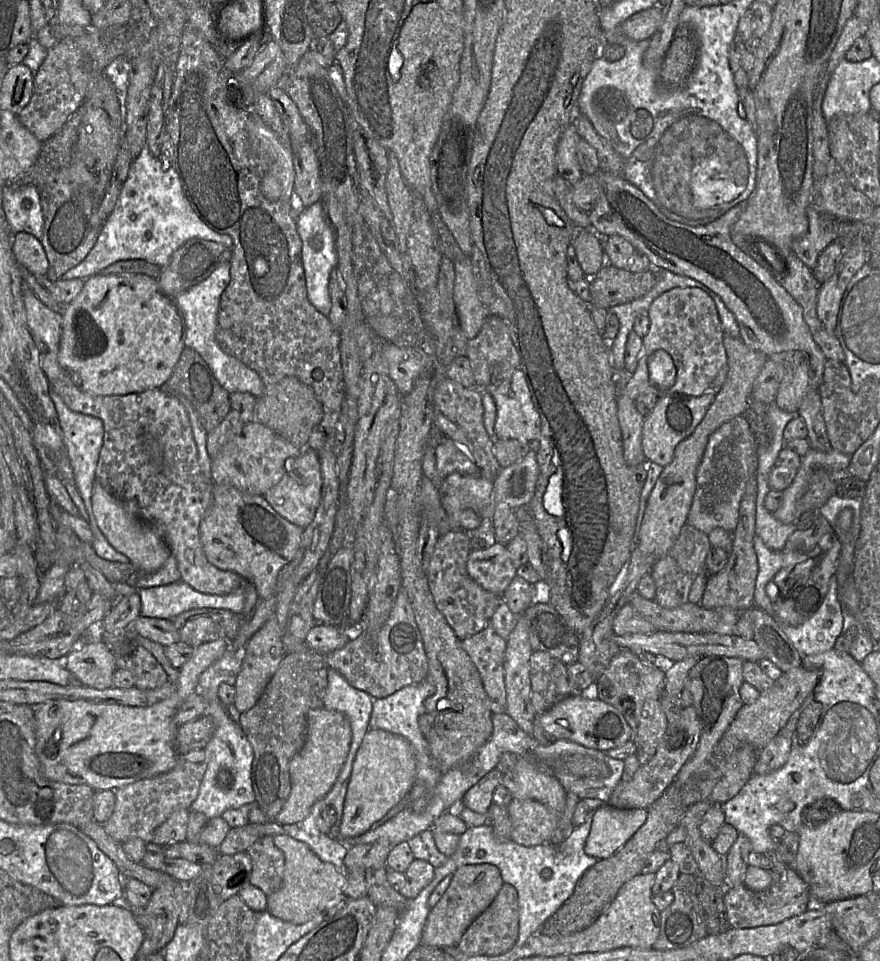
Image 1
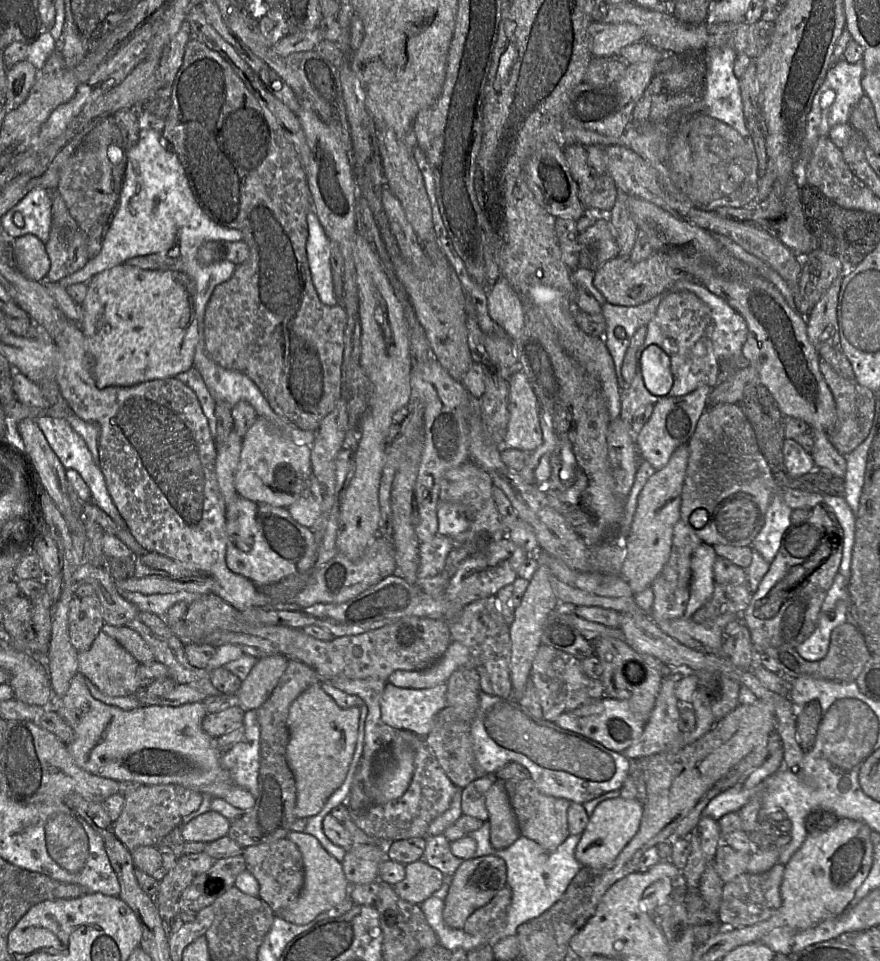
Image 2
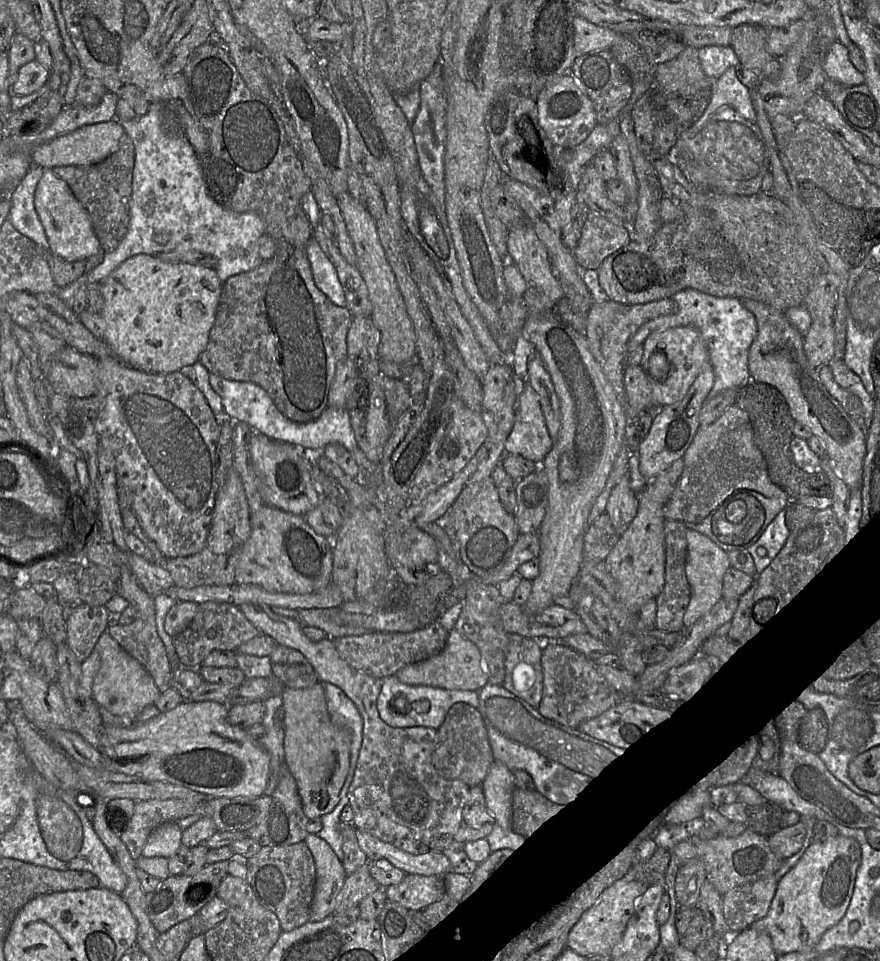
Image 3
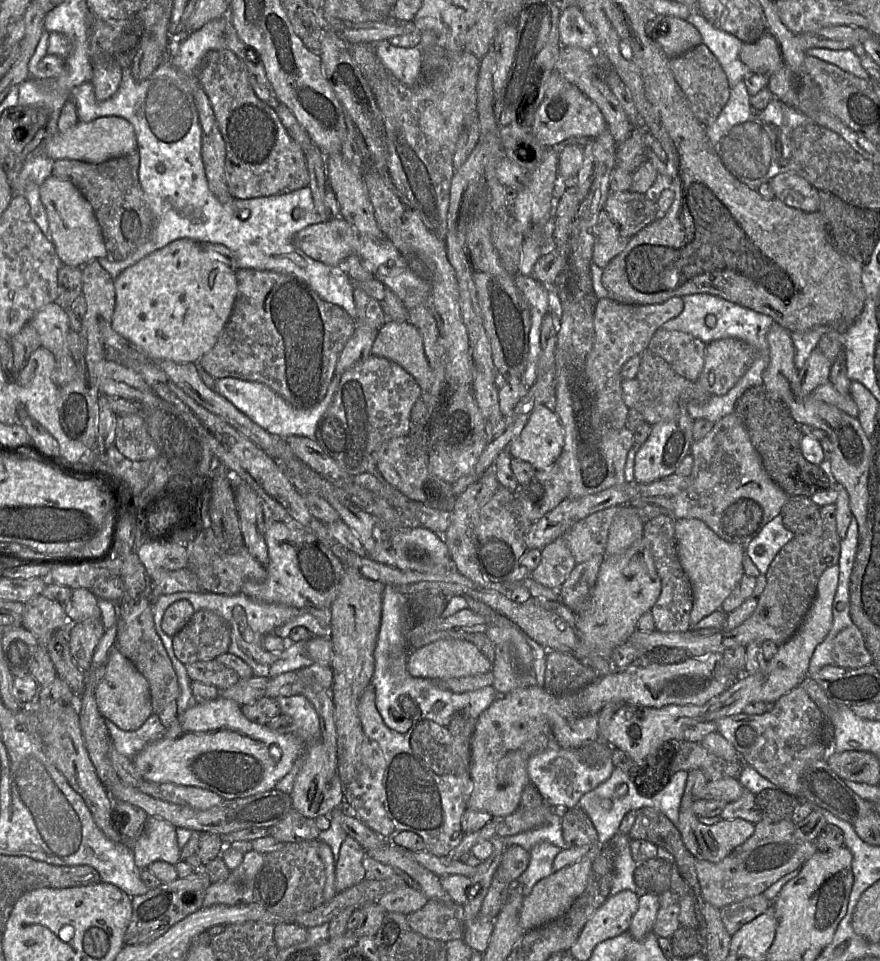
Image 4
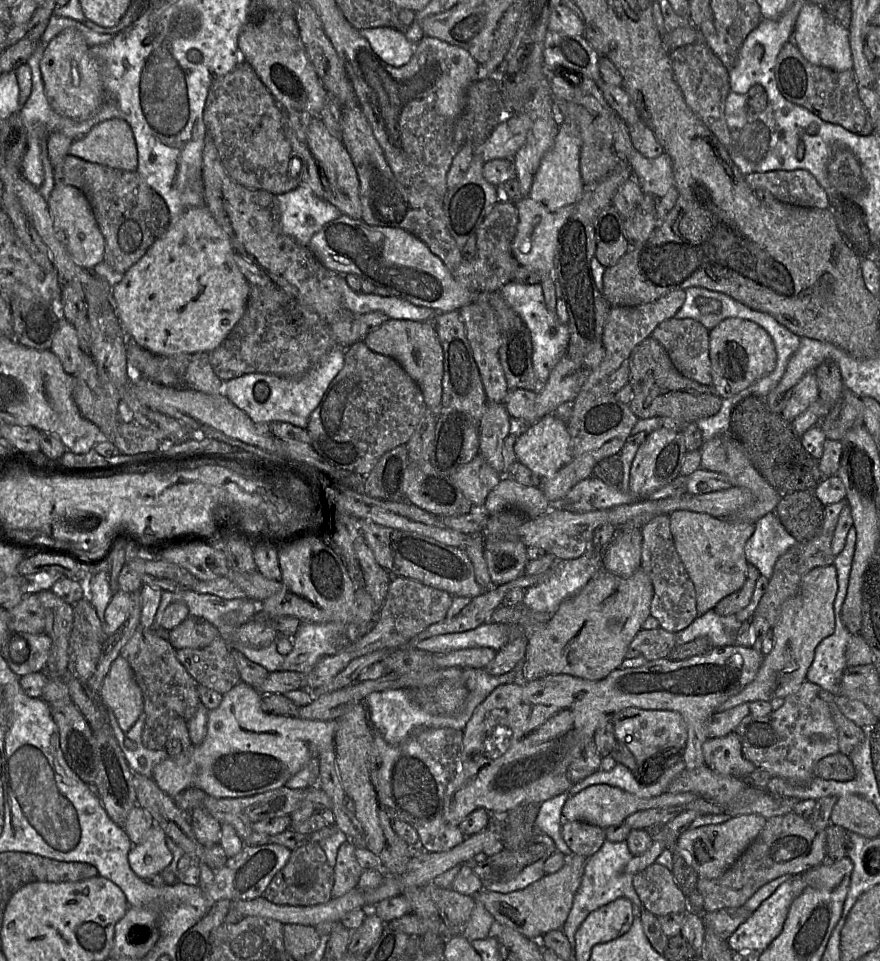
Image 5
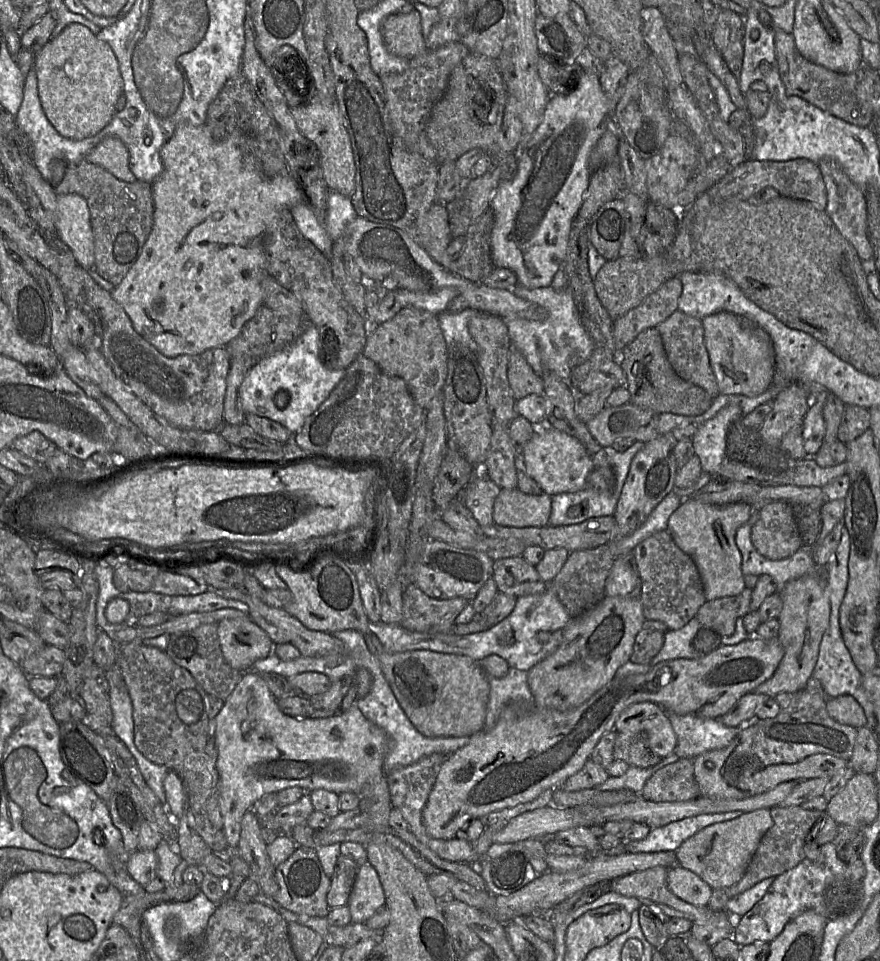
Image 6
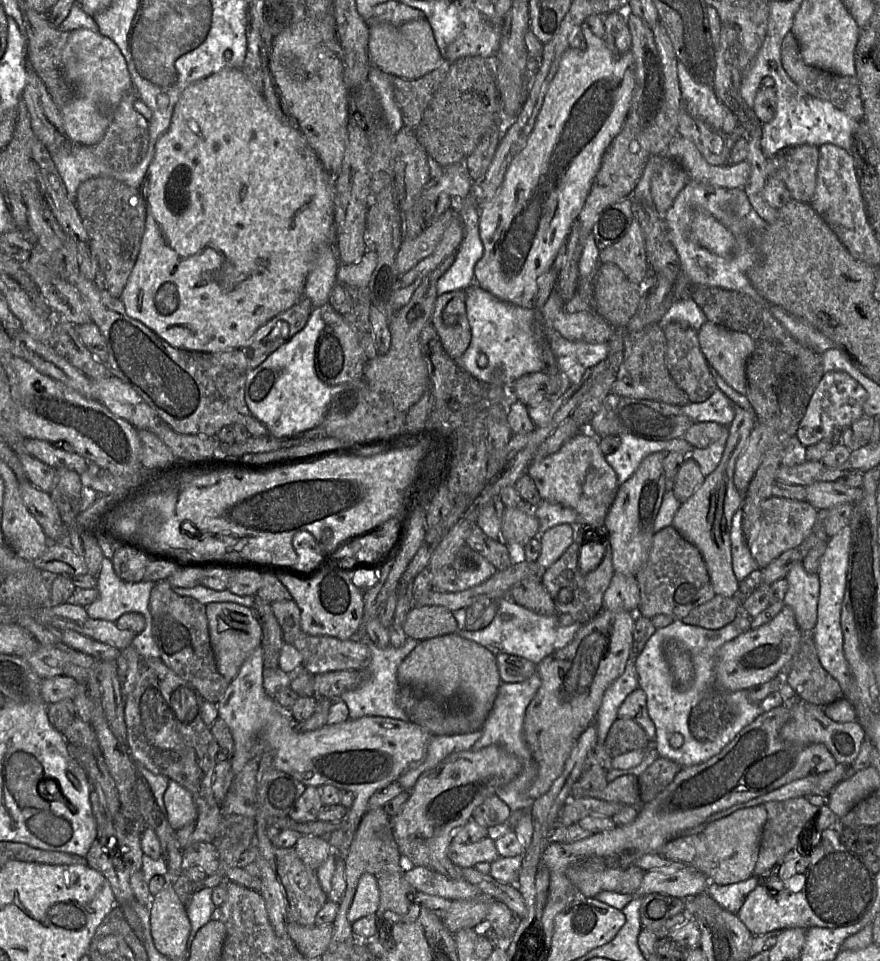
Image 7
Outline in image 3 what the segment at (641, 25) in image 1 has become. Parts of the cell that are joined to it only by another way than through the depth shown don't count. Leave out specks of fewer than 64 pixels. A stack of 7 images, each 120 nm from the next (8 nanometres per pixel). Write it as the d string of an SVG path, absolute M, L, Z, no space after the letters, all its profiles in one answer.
M576 15L573 19L574 51L582 56L599 50L610 50L618 34L608 28L595 25Z

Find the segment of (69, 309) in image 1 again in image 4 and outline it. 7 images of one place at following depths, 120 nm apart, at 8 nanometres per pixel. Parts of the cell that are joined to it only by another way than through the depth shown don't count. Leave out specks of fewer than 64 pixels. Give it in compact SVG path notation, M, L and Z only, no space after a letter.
M178 239L123 270L115 279L112 329L155 360L197 363L216 344L237 295L236 270L204 250L203 243Z

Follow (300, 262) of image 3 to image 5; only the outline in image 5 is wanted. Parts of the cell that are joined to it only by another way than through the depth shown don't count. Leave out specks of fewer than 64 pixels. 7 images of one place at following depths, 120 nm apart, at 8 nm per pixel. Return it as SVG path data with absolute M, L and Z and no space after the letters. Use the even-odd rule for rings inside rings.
M243 59L232 71L214 79L205 103L204 122L231 180L246 188L273 194L288 192L301 184L302 163L293 156L285 132L284 114ZM251 285L245 312L224 341L209 352L209 361L215 374L223 381L244 374L264 373L288 378L299 378L319 365L336 347L328 325L321 317L295 298L274 286Z

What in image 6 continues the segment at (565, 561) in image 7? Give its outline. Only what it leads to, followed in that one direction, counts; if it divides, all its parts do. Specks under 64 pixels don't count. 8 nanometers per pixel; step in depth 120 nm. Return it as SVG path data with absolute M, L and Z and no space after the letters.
M603 544L592 549L576 550L569 554L560 572L548 584L551 585L571 618L580 616L605 598L606 580L615 559L609 544Z

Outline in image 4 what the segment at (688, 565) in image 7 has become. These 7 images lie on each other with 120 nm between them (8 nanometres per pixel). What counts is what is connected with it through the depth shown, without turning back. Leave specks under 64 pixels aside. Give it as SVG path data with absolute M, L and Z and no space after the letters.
M659 515L644 524L655 568L661 580L660 595L651 608L656 630L661 632L684 632L690 629L690 612L693 606L692 585L686 576L678 557L675 539L675 521L667 515Z

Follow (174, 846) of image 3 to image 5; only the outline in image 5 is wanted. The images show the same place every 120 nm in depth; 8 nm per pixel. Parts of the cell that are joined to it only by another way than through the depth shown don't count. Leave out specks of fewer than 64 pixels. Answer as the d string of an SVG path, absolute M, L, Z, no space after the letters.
M154 824L139 844L133 845L128 853L128 864L140 878L146 878L168 867L172 853L166 845L166 834Z

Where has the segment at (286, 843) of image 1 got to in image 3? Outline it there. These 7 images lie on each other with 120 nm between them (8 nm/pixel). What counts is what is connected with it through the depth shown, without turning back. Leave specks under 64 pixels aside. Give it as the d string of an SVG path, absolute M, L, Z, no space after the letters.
M317 834L304 839L316 866L314 894L310 904L309 921L320 921L332 915L346 873L330 845Z

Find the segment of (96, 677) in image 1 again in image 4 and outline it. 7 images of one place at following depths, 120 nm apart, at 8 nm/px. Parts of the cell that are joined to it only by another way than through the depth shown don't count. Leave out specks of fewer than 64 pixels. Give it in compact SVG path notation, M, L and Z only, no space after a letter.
M114 648L108 655L106 671L96 688L95 699L102 716L125 731L137 730L152 714L148 681L127 657Z

